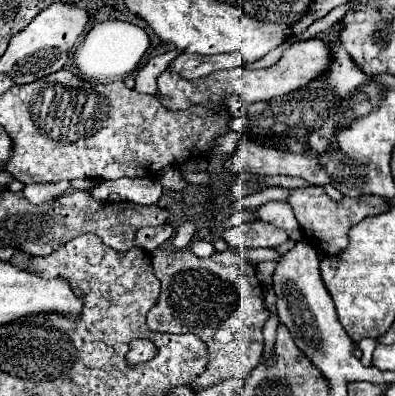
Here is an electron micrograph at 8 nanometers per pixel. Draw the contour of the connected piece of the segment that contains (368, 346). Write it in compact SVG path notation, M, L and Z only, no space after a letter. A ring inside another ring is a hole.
M363 338L363 340L359 342L359 348L361 348L361 352L363 352L361 362L363 362L365 366L369 366L369 358L371 358L371 354L373 354L373 350L375 350L377 342L379 342L377 338Z

